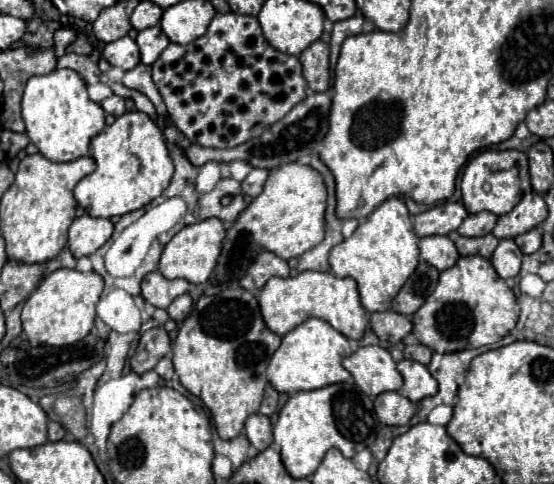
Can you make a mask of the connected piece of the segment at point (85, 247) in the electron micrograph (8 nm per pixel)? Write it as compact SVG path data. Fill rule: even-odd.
M88 214L76 218L70 226L68 248L72 250L74 258L94 254L110 236L112 236L112 222L106 218L92 218Z

